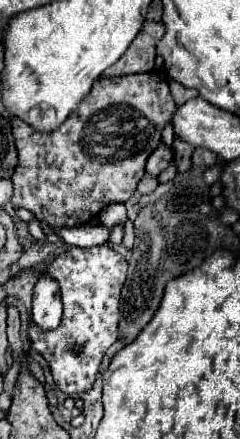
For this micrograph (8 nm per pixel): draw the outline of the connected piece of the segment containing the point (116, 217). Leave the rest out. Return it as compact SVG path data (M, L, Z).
M124 203L108 205L100 217L106 227L112 227L114 223L124 223L126 221L126 207L124 207Z

